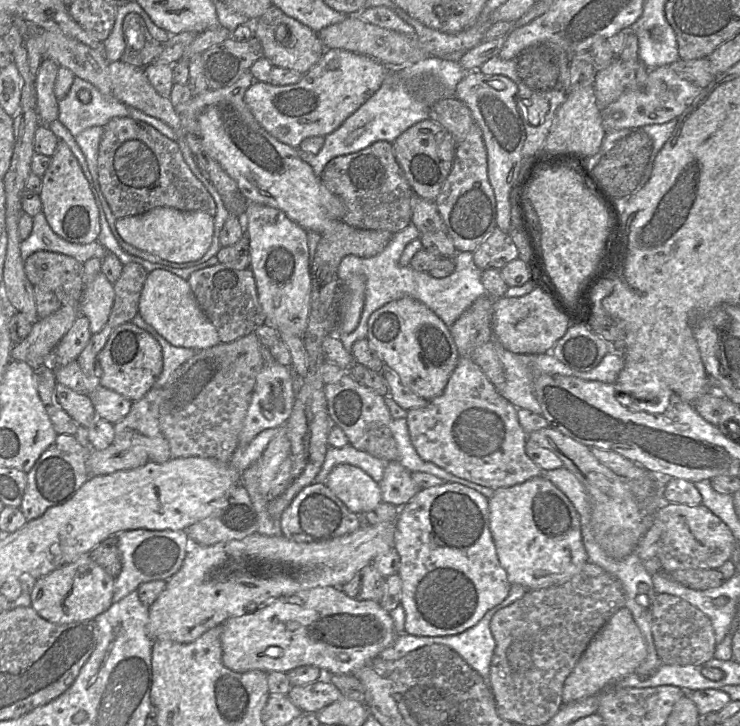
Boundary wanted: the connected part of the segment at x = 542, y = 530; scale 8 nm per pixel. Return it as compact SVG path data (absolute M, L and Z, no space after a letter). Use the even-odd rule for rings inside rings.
M542 476L494 490L488 504L497 558L510 584L522 585L526 590L558 586L569 581L588 561L574 506Z

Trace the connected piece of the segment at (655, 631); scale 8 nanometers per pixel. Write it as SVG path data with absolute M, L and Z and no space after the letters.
M656 594L651 607L651 633L659 659L667 665L704 665L714 657L716 641L710 618L686 600Z

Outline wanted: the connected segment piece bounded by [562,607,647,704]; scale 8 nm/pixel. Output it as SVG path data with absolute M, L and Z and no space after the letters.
M626 607L617 610L588 643L564 682L562 703L568 704L605 692L620 679L633 673L646 657L643 636Z

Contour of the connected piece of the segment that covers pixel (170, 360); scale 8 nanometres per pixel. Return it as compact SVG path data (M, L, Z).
M138 314L132 319L131 323L150 333L161 345L163 353L163 370L155 382L153 386L154 388L163 388L176 369L195 356L197 352L200 352L191 348L176 347L171 345Z

